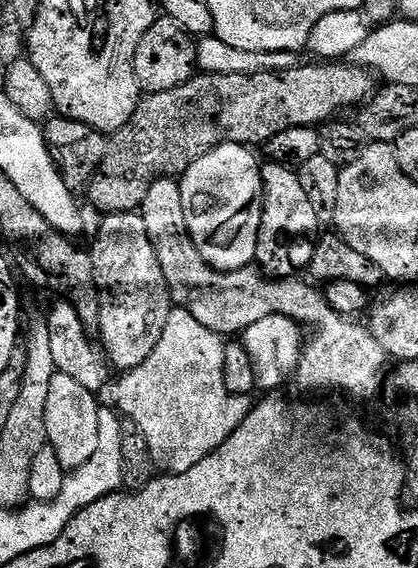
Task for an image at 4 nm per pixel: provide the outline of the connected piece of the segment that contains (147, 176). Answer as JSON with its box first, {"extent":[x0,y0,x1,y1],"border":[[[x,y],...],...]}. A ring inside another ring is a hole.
{"extent":[86,62,376,214],"border":[[[303,62],[298,68],[289,68],[285,72],[196,74],[189,82],[178,84],[173,90],[144,95],[131,121],[110,137],[105,158],[87,187],[86,199],[91,199],[99,214],[139,212],[145,202],[145,194],[149,194],[149,186],[153,186],[155,180],[182,177],[197,158],[209,154],[218,144],[266,145],[267,140],[281,134],[281,130],[289,130],[293,126],[319,126],[338,117],[342,108],[358,109],[376,91],[376,77],[368,69],[357,68],[347,62],[311,63],[315,64]]]}

